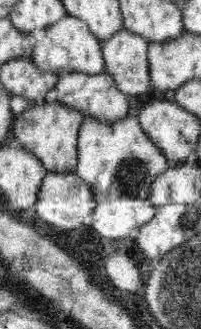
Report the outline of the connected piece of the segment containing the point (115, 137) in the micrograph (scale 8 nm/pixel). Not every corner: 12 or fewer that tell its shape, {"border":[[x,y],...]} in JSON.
{"border":[[138,116],[81,123],[97,203],[147,200],[170,161]]}

